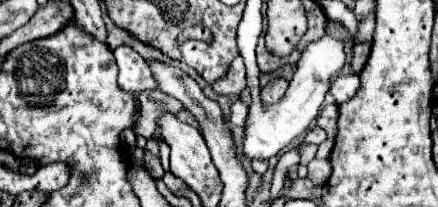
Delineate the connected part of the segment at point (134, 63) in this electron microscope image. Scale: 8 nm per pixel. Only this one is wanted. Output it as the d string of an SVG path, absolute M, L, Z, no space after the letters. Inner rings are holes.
M119 46L113 54L115 54L117 66L119 66L119 86L125 92L139 94L141 90L157 90L159 88L149 66L135 50L131 50L129 46Z

